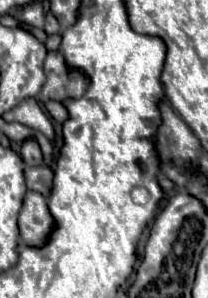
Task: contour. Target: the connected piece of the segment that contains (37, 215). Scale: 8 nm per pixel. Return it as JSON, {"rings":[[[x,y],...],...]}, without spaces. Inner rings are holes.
{"rings":[[[27,191],[19,213],[19,235],[27,245],[45,245],[47,235],[53,229],[53,217],[47,209],[47,201],[41,193]]]}

